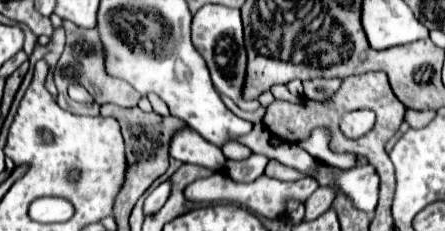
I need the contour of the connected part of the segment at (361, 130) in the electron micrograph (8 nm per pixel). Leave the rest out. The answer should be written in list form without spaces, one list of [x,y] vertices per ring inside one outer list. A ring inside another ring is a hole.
[[[359,108],[359,110],[349,110],[339,118],[341,132],[345,132],[347,138],[361,138],[367,134],[375,124],[375,112],[369,108]]]

